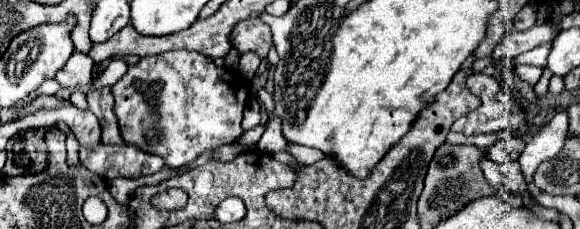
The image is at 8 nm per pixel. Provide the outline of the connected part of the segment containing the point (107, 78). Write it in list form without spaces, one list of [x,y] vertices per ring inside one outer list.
[[[115,58],[115,60],[109,62],[107,70],[105,70],[101,76],[97,76],[97,78],[93,80],[93,88],[95,88],[95,90],[101,90],[101,88],[105,88],[105,86],[113,86],[125,72],[127,72],[125,60]]]

